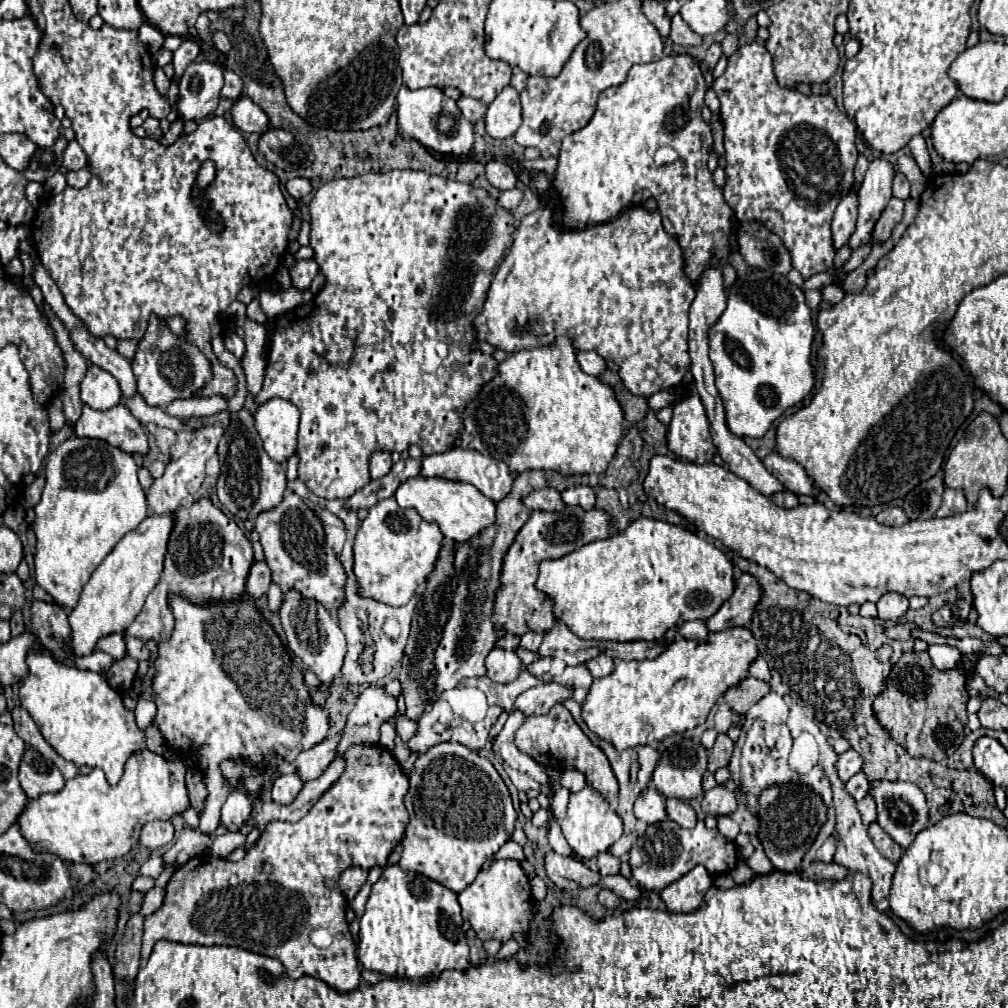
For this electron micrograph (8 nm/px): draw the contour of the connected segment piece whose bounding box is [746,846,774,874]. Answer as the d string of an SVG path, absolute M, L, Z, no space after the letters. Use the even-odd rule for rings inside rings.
M758 846L756 850L754 850L754 854L746 860L746 864L756 872L756 874L764 874L764 872L772 872L774 868L772 868L772 864L770 864L770 860L764 856L764 850Z

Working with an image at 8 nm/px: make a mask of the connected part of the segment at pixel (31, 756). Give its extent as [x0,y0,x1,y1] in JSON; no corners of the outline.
[18,748,66,800]

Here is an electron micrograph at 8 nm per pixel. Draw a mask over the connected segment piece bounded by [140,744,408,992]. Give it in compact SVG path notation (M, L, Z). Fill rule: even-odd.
M354 744L344 752L344 762L346 766L340 780L324 792L308 816L298 822L268 822L256 846L252 846L242 860L230 862L212 854L200 854L182 864L166 884L162 906L144 918L140 964L148 960L158 940L202 946L222 944L278 958L290 978L312 976L324 980L338 992L352 992L352 988L358 988L360 966L356 958L356 944L352 942L346 922L346 900L338 890L338 878L346 868L356 866L356 862L364 870L386 864L386 858L402 840L408 826L408 812L404 806L408 776L392 752L380 744ZM260 864L272 864L272 872L262 874ZM316 926L322 926L332 934L332 944L328 948L316 948L310 942L310 932Z

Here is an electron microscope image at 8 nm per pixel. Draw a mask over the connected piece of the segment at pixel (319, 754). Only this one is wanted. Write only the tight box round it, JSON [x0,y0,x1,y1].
[294,734,340,782]

